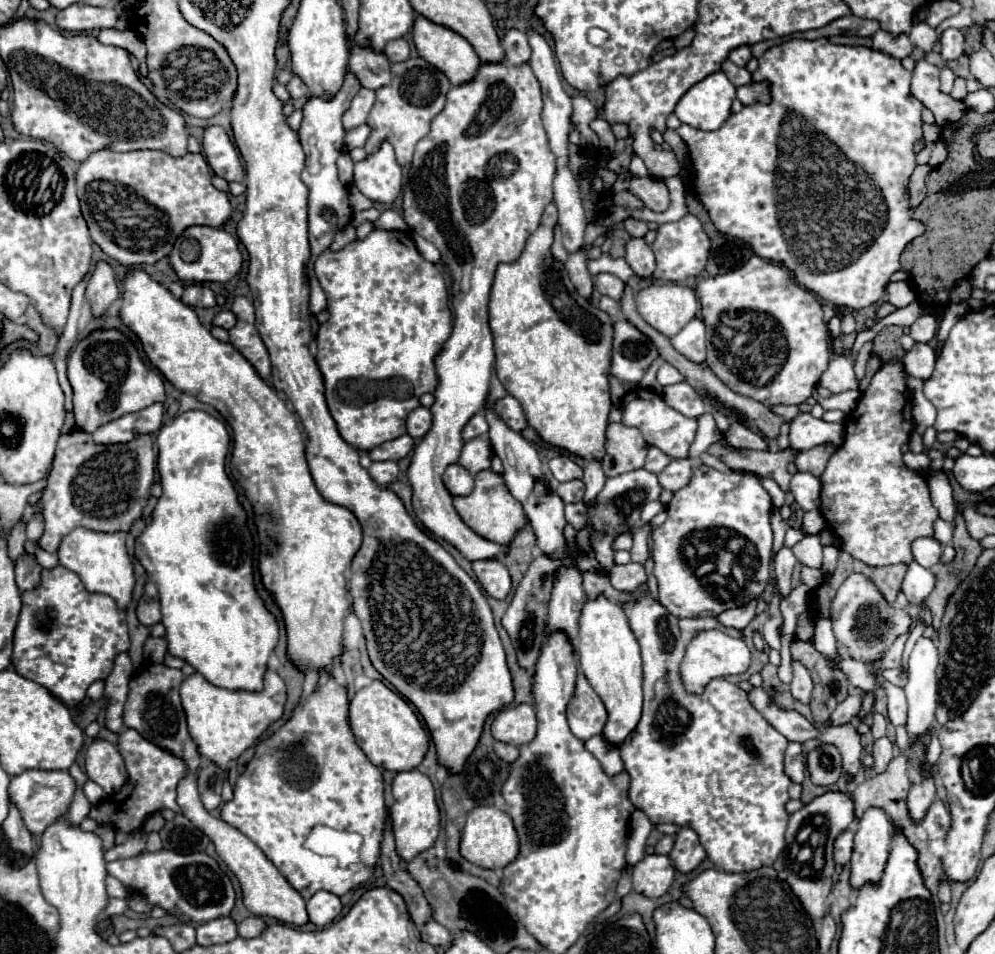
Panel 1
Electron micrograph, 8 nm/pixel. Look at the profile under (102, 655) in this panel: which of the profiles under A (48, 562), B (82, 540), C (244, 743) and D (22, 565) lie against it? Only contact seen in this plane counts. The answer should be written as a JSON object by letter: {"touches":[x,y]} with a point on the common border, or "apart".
{"A":{"touches":[50,569]},"B":{"touches":[87,588]},"C":"apart","D":{"touches":[37,586]}}

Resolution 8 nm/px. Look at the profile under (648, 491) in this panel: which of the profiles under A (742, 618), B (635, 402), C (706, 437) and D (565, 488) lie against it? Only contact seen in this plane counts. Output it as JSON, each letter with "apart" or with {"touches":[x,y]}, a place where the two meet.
{"A":"apart","B":"apart","C":"apart","D":{"touches":[573,502]}}

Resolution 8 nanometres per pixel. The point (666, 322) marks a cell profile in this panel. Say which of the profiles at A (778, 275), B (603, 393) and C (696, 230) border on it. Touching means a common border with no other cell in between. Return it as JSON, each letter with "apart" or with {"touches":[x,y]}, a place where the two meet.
{"A":{"touches":[698,299]},"B":"apart","C":{"touches":[671,282]}}

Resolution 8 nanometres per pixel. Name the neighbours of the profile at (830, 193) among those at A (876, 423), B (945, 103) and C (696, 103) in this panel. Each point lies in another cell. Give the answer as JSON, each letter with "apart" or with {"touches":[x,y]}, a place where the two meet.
{"A":"apart","B":{"touches":[912,93]},"C":{"touches":[707,129]}}

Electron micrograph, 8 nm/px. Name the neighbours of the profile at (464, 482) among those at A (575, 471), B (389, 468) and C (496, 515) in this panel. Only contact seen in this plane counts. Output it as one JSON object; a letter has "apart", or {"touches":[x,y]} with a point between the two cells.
{"A":"apart","B":"apart","C":{"touches":[469,492]}}

